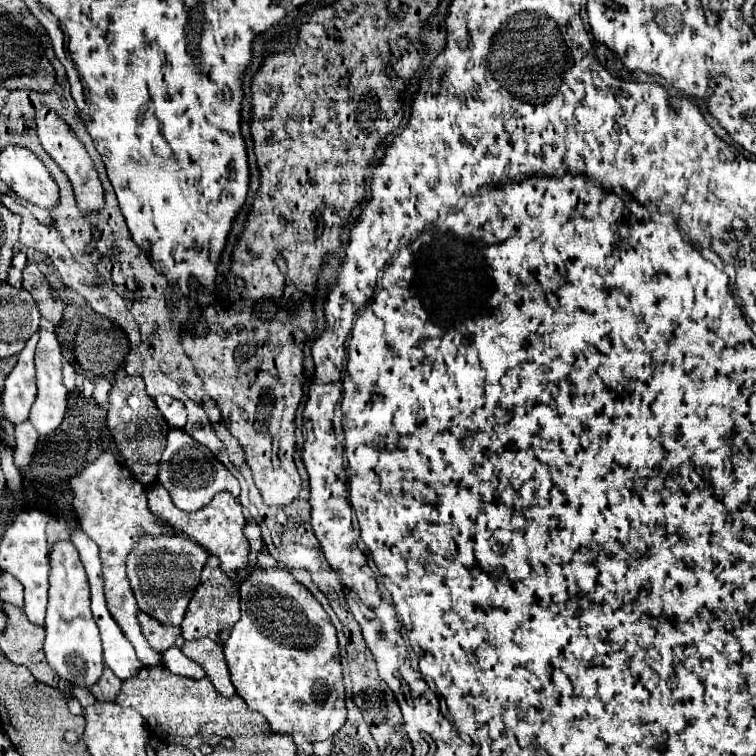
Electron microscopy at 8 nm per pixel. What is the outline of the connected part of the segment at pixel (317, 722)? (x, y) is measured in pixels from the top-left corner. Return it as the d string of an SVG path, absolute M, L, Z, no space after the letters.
M273 558L271 572L253 572L241 584L241 618L225 644L225 658L237 694L267 718L271 730L289 734L297 746L327 740L345 724L337 630L317 598Z

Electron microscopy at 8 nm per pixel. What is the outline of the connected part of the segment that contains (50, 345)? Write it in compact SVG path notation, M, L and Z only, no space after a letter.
M41 326L41 332L39 332L39 344L37 344L37 354L35 354L35 366L37 366L37 400L31 408L31 414L29 414L29 422L35 426L35 430L39 434L53 434L59 424L63 422L65 418L65 412L67 412L67 396L69 396L69 390L65 388L63 384L63 354L61 354L61 346L57 342L57 336L53 332L53 326Z

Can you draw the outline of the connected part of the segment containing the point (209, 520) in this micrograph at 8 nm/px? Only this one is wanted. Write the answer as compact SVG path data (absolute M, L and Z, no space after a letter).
M151 484L147 488L147 498L149 498L151 506L155 508L155 514L159 514L161 518L167 518L171 522L171 526L175 526L175 530L179 530L181 534L197 540L205 550L209 550L209 554L217 554L219 560L221 560L221 566L227 574L237 572L247 564L249 542L247 542L245 532L243 532L247 520L243 516L241 504L229 492L215 494L213 502L209 502L205 508L195 510L195 512L179 510L171 502L171 496L167 494L167 490L163 490L163 486L159 486L159 484Z

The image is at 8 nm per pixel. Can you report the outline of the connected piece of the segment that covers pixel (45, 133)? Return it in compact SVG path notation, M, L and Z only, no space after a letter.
M41 108L37 112L37 120L35 122L37 122L37 134L39 134L39 140L41 140L41 146L61 166L61 170L71 180L73 190L75 190L75 198L79 202L79 208L83 212L101 210L103 208L103 188L101 188L99 176L97 176L95 168L93 168L93 162L91 162L89 154L85 152L85 148L77 140L77 136L71 132L71 128L57 116L55 110L49 110L49 108Z

